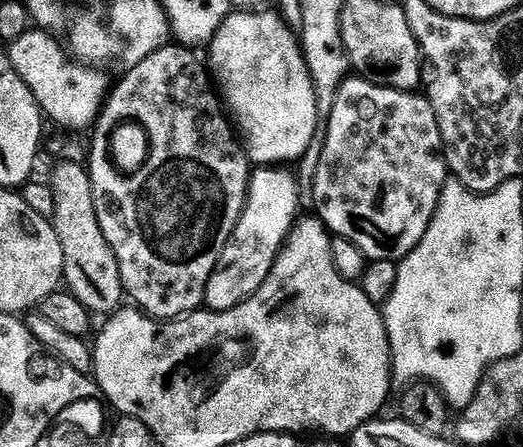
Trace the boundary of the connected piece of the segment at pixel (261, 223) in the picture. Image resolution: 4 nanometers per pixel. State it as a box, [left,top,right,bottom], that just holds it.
[213,165,300,277]

